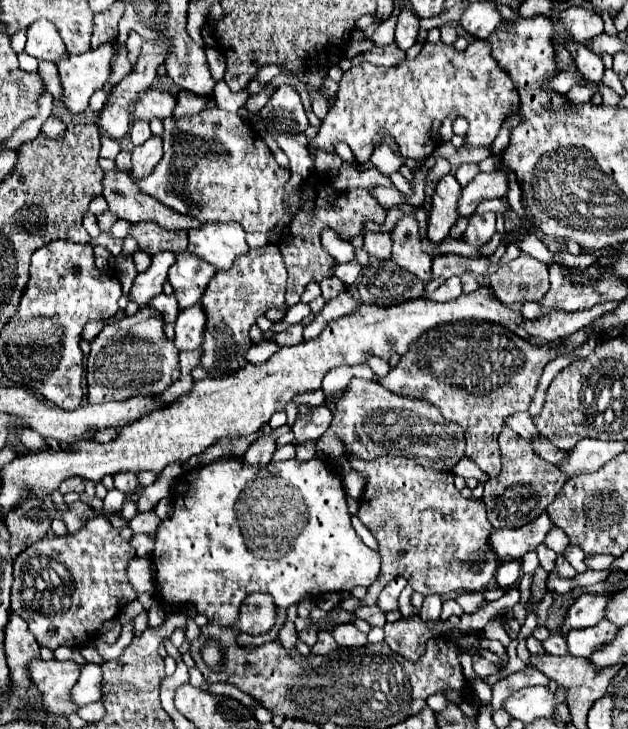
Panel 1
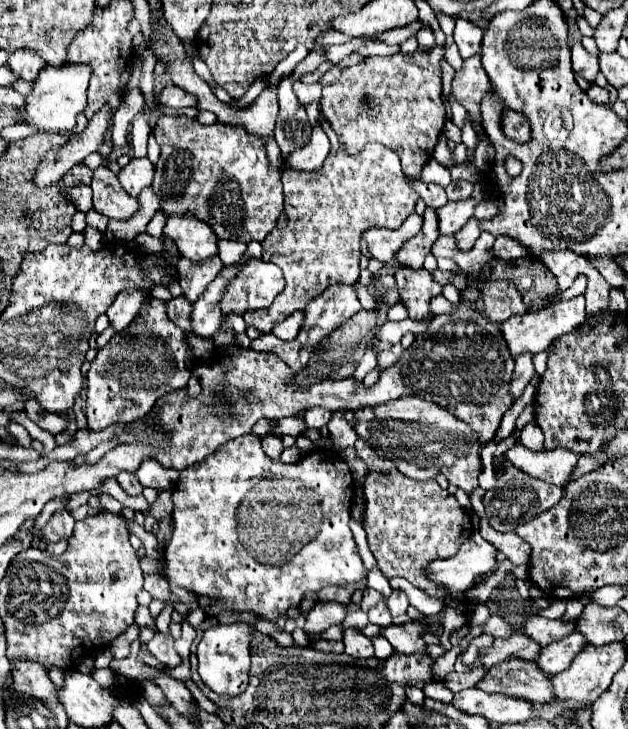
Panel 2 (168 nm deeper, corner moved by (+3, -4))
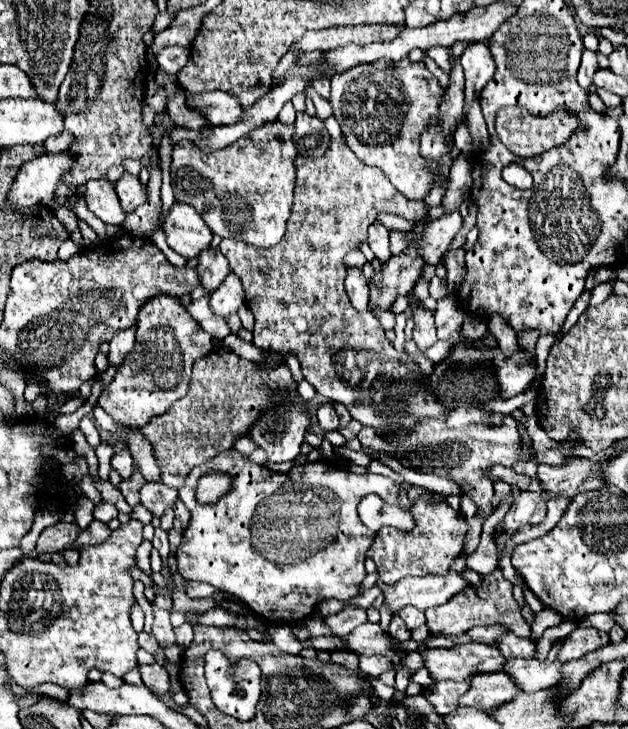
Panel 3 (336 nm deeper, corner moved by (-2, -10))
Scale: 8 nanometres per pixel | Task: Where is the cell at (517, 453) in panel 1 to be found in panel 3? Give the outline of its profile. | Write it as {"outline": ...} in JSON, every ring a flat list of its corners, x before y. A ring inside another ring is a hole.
{"outline":[[525,490,519,492,503,518,503,530,495,536,497,546,505,548,521,526,541,524,545,516,547,516,547,506,545,506,545,498,539,492,525,492]]}

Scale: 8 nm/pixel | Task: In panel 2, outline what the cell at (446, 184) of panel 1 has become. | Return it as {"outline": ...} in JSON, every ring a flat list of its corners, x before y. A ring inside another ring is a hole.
{"outline":[[426,208,422,230,400,246,400,250,398,250,396,256,394,256,396,264,398,264,398,266,412,268,412,270,422,268,424,258,426,258,426,254,430,254,430,248,432,248,432,244,436,242,436,238,438,238,436,212,434,212,432,208]]}

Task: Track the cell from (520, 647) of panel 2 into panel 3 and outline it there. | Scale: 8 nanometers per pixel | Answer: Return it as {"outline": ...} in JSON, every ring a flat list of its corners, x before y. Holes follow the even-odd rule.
{"outline":[[467,642,453,648,421,648,425,668,435,680,467,680,485,672,505,670,505,656,497,652,497,644]]}

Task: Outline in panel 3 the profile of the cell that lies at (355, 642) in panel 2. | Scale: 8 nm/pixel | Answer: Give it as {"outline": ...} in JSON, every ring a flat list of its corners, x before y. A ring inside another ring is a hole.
{"outline":[[359,656,359,672,367,676,379,676,385,670,393,670,393,664,385,656]]}

